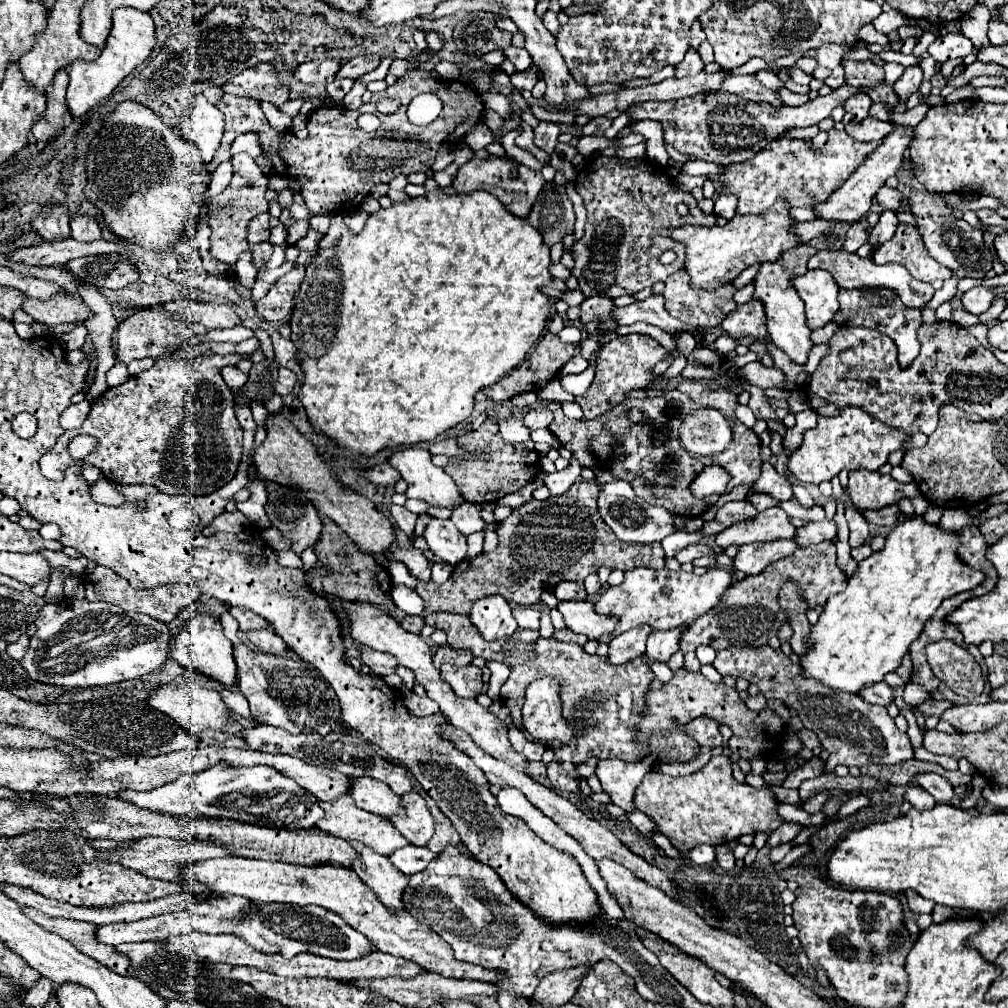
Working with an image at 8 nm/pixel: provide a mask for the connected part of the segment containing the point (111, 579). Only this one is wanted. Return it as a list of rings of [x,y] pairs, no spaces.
[[[96,566],[90,574],[84,574],[82,584],[86,588],[86,600],[90,600],[90,602],[102,600],[102,602],[114,604],[126,612],[144,612],[144,614],[148,614],[156,620],[162,620],[166,624],[172,622],[180,610],[184,610],[188,604],[192,604],[200,598],[200,592],[186,584],[162,584],[162,586],[148,588],[148,590],[136,590],[106,566]]]

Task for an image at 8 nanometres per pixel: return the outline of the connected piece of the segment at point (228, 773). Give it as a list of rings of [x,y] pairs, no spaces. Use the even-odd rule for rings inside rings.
[[[220,762],[198,774],[182,774],[174,782],[148,792],[122,790],[122,800],[132,802],[152,812],[170,816],[206,816],[206,818],[232,818],[238,822],[250,822],[266,828],[312,828],[322,820],[324,812],[320,800],[312,792],[294,784],[292,778],[284,776],[272,766],[232,766]],[[272,790],[278,794],[272,796]]]

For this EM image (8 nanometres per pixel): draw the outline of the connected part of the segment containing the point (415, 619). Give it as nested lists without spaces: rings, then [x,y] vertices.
[[[404,616],[404,620],[402,620],[402,628],[406,628],[408,632],[418,634],[418,632],[424,628],[424,622],[420,620],[420,616]]]

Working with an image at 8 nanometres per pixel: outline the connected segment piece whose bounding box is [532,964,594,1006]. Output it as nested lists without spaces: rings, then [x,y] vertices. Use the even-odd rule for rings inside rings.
[[[582,964],[582,966],[574,966],[568,970],[560,970],[560,972],[550,972],[546,974],[536,992],[534,992],[534,1002],[538,1006],[546,1006],[546,1004],[566,1004],[572,1000],[572,996],[576,994],[576,990],[580,988],[580,982],[584,976],[588,976],[594,970],[594,964]]]

